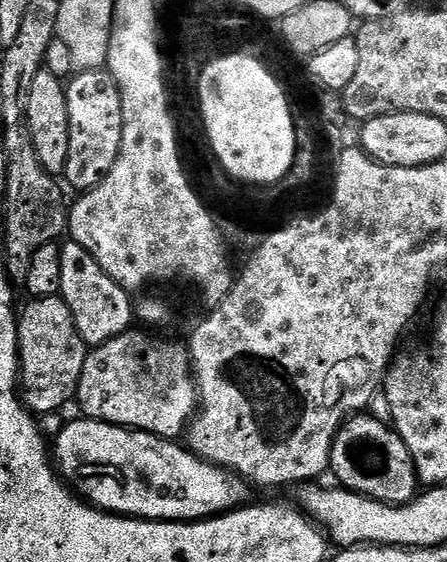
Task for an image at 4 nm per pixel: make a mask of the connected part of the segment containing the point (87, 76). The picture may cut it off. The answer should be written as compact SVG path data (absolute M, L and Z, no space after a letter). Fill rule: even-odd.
M104 68L78 72L66 84L65 94L67 119L71 127L71 148L67 151L63 181L76 191L93 189L104 179L107 171L115 167L115 159L123 143L123 99L115 79Z

